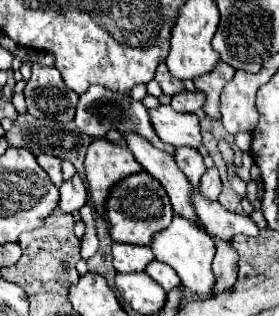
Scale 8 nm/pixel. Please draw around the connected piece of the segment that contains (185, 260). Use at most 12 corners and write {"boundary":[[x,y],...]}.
{"boundary":[[174,212],[152,236],[156,260],[196,294],[214,288],[212,238]]}

